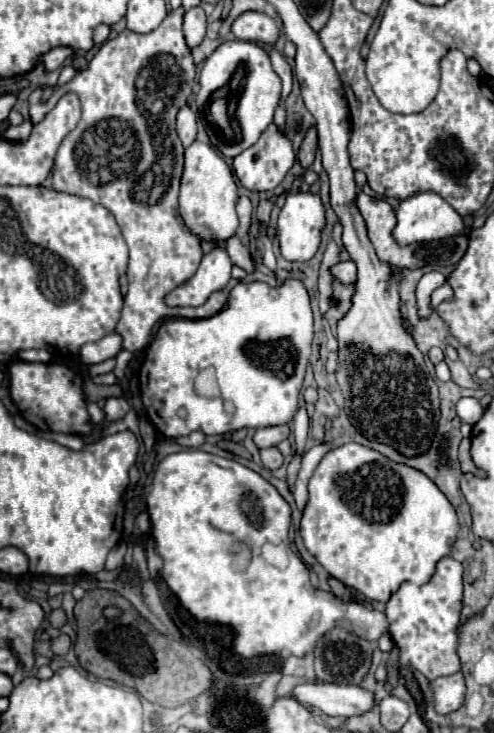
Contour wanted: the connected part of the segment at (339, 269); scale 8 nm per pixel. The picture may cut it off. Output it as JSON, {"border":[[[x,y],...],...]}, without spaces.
{"border":[[[341,261],[341,263],[337,263],[337,265],[331,267],[331,275],[333,275],[341,285],[347,287],[347,285],[355,283],[355,279],[357,279],[357,267],[355,267],[353,261]]]}

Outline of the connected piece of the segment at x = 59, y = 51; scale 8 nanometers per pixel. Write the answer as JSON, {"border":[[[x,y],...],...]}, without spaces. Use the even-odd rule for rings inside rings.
{"border":[[[53,47],[45,57],[43,57],[43,65],[47,67],[47,71],[55,71],[63,65],[63,61],[67,57],[73,55],[73,49],[71,47]]]}

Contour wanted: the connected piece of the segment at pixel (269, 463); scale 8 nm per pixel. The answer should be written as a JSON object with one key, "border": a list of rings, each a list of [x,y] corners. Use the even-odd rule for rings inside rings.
{"border":[[[267,447],[267,449],[261,449],[261,461],[267,469],[277,469],[283,465],[283,455],[279,453],[277,447]]]}

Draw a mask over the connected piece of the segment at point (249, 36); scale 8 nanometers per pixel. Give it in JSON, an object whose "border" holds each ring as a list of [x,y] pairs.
{"border":[[[259,11],[241,13],[233,25],[231,33],[241,41],[257,41],[257,43],[275,43],[279,37],[277,23]]]}

